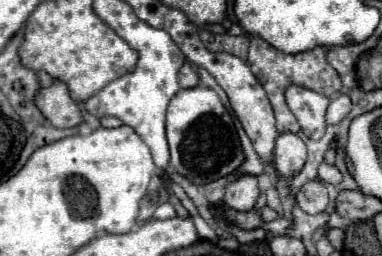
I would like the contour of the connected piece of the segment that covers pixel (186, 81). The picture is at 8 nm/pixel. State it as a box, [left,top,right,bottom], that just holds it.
[180,62,200,88]

